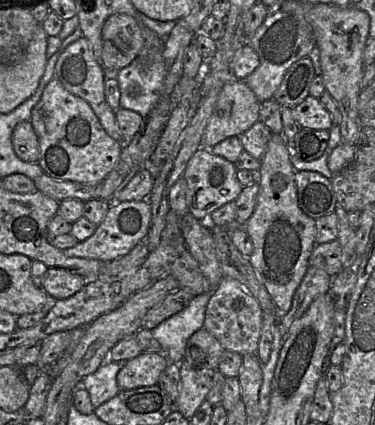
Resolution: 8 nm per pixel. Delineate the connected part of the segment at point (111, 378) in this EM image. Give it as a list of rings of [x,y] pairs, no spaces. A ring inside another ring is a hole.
[[[107,360],[95,372],[82,379],[81,386],[89,392],[94,408],[99,407],[120,392],[117,374],[124,367],[125,363],[126,361],[124,360]]]

